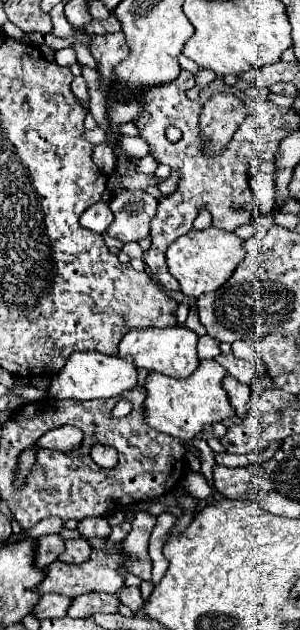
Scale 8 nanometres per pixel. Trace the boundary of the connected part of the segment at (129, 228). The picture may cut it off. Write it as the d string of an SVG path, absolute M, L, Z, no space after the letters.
M122 191L118 193L108 207L114 213L112 225L106 229L106 235L120 239L124 243L140 241L150 235L150 221L156 215L158 199L144 191Z

